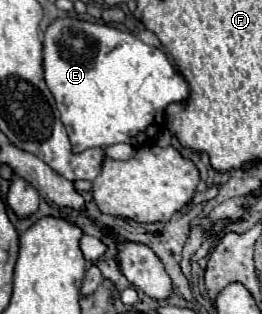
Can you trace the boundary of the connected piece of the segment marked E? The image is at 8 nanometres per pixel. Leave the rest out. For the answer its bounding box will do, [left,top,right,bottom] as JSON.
[42,16,190,152]

